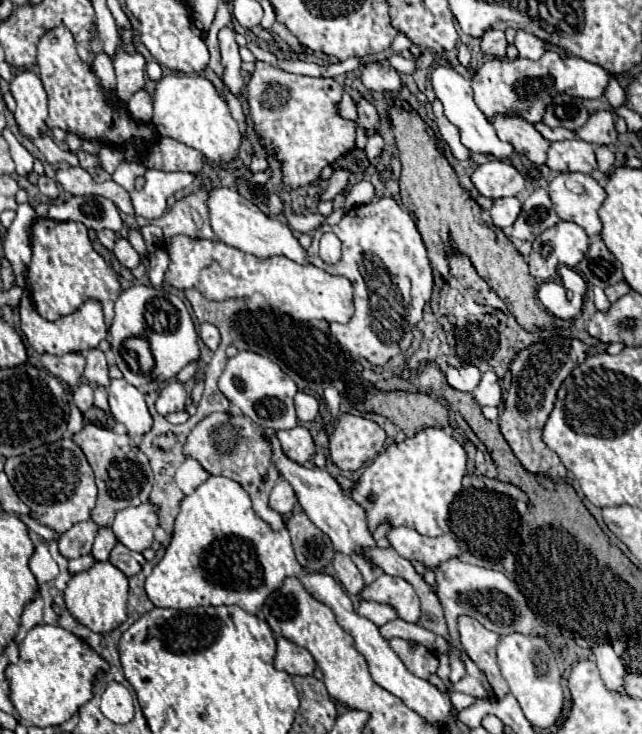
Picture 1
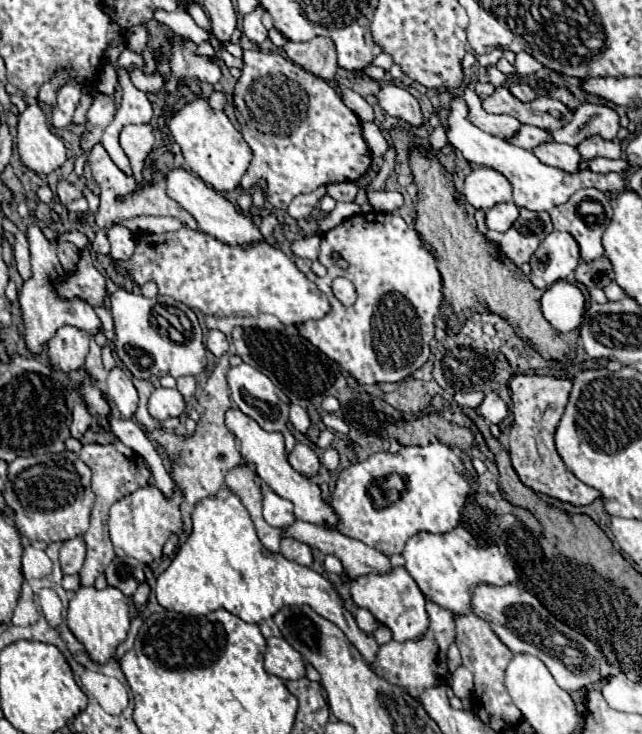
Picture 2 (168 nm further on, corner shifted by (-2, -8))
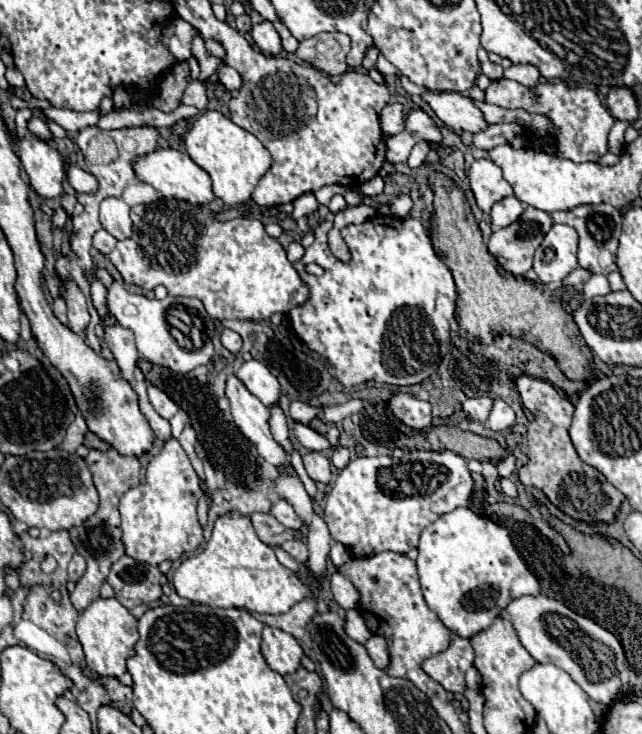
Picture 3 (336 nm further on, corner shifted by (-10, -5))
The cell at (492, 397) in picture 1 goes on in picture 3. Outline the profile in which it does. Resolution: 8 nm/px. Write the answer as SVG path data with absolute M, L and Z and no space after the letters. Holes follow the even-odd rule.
M495 399L493 403L493 411L485 423L487 427L491 427L493 431L505 431L505 429L511 429L515 425L515 413L513 409L501 401L501 399Z

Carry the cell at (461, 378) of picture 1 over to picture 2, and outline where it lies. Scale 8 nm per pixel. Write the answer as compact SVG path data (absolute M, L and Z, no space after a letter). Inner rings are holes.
M457 392L455 394L455 402L463 408L477 408L483 400L483 392Z

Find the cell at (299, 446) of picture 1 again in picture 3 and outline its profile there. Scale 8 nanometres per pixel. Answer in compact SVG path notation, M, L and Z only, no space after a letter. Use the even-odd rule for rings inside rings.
M307 451L307 453L303 453L303 463L313 481L323 483L323 485L327 485L331 481L331 461L327 455Z

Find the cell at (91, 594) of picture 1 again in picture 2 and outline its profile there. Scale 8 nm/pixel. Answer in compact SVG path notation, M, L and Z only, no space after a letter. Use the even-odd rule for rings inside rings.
M81 586L69 600L67 626L75 634L75 638L85 646L91 658L97 660L99 664L105 664L115 654L115 648L127 638L129 632L127 596L113 586L107 586L105 590L97 590L95 586Z

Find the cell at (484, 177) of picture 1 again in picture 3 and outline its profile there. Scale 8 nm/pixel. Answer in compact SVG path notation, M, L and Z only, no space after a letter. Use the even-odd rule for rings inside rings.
M489 159L473 161L469 169L469 187L475 195L475 201L483 213L489 213L491 207L507 195L513 195L511 185L503 179L501 169Z

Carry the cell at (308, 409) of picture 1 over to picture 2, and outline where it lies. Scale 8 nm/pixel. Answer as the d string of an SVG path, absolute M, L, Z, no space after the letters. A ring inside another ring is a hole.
M291 406L291 412L289 412L289 420L291 420L291 424L299 430L299 432L307 432L307 428L309 428L309 414L307 414L307 410L305 408L301 408L301 406Z

